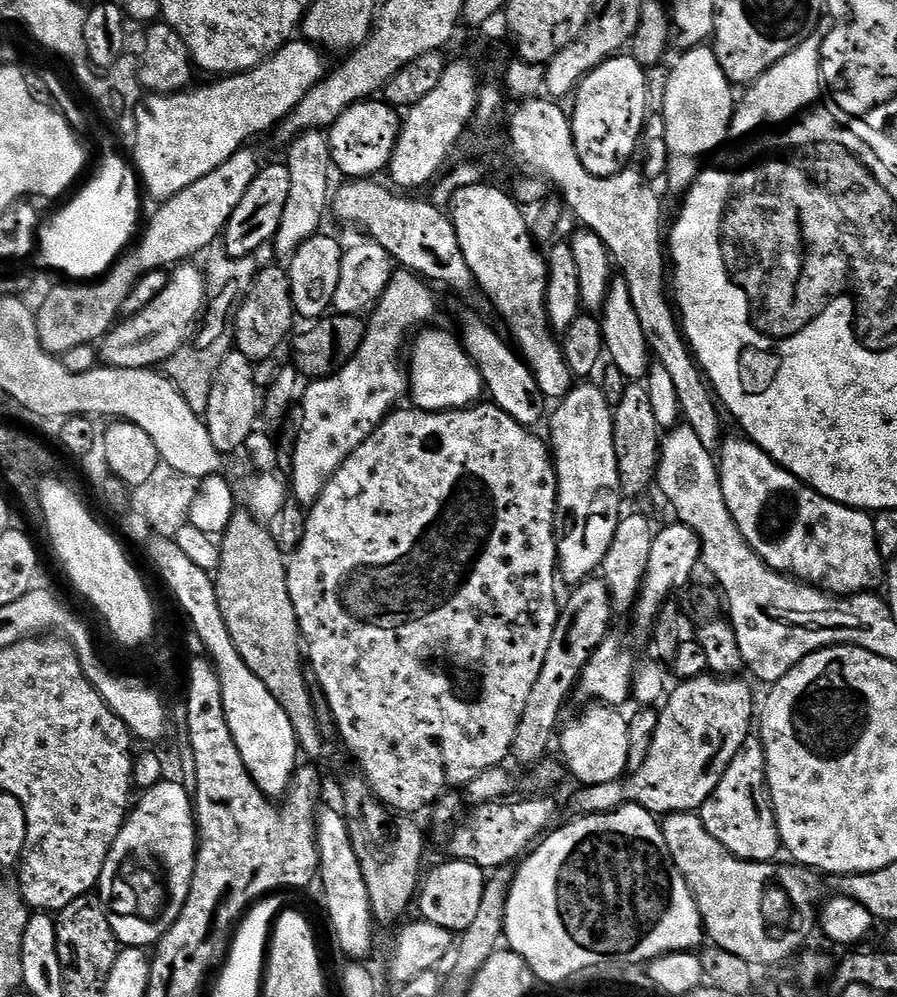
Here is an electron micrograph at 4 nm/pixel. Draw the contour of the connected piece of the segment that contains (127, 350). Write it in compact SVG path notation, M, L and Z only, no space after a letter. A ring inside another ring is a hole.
M192 262L179 265L169 275L168 285L158 293L154 302L150 302L150 306L121 319L104 337L98 348L98 356L107 367L126 370L155 369L167 362L183 344L189 343L206 307L206 276L194 265Z

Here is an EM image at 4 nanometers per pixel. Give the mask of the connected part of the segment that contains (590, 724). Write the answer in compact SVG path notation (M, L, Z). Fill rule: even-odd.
M588 706L584 713L581 714L577 720L572 720L568 725L565 723L563 725L562 731L558 736L558 748L560 744L559 755L562 757L562 763L573 776L574 779L580 780L581 785L587 786L590 784L605 784L606 782L614 782L615 780L621 779L622 771L620 772L620 764L622 768L622 752L620 752L616 747L621 747L622 741L625 739L626 732L622 727L622 720L620 724L620 716L615 707L612 706ZM600 744L609 744L612 749L604 748L600 752Z

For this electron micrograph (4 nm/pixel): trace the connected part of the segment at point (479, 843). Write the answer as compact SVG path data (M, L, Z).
M532 798L532 801L520 800L517 804L512 802L493 802L490 804L477 804L472 813L457 826L448 840L447 855L454 860L465 860L477 864L485 870L495 870L511 865L511 860L519 861L553 827L552 819L556 816L556 804L552 798Z

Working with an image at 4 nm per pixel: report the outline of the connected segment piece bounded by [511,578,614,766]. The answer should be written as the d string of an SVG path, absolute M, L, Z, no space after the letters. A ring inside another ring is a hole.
M589 578L571 589L572 597L563 601L560 617L554 626L554 638L550 641L550 651L546 654L546 662L542 665L542 674L538 674L538 682L534 682L534 690L526 701L526 711L522 714L522 722L518 722L518 732L512 743L511 755L516 756L520 764L535 765L549 755L548 747L553 747L554 737L561 723L560 711L568 700L568 695L580 683L580 675L590 662L590 658L600 649L601 644L609 639L612 628L612 595L603 579Z

